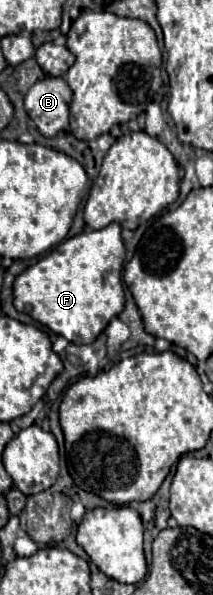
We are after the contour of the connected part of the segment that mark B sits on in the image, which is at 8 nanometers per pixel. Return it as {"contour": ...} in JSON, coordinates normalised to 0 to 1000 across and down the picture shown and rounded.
{"contour":[[[211,128],[117,158],[117,185],[202,229],[258,229],[324,212],[333,148],[296,131]]]}

